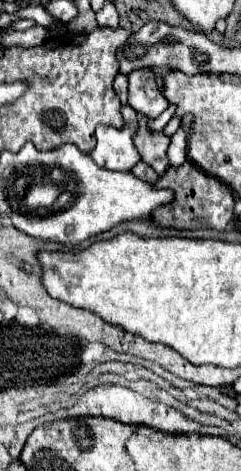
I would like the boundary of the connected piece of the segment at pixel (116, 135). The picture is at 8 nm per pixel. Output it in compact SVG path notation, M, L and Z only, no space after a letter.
M124 123L120 129L100 125L96 127L96 147L90 153L92 159L110 171L130 171L138 161L140 153L134 145L138 123Z

